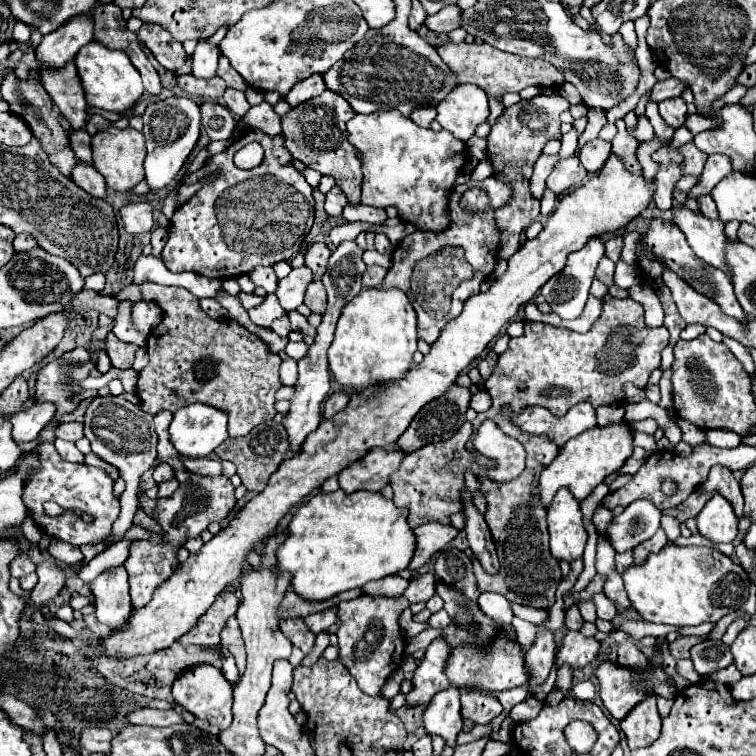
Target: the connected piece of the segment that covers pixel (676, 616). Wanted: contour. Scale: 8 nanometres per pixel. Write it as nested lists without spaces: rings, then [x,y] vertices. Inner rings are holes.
[[[672,542],[660,552],[652,552],[642,564],[630,564],[622,578],[632,608],[644,620],[672,626],[718,622],[722,616],[740,610],[750,592],[746,570],[740,564],[734,564],[718,548],[676,546]]]

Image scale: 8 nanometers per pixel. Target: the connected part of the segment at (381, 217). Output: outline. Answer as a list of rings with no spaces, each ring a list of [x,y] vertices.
[[[348,204],[342,214],[348,222],[360,220],[360,222],[370,222],[370,224],[382,224],[386,220],[386,212],[382,208],[374,206],[364,206],[364,204]]]

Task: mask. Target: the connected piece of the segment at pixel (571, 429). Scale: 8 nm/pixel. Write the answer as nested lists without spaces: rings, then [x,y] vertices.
[[[588,402],[576,404],[568,414],[560,418],[552,416],[546,408],[530,406],[517,415],[512,414],[510,421],[530,434],[546,436],[556,446],[562,446],[570,438],[596,428],[596,414]]]

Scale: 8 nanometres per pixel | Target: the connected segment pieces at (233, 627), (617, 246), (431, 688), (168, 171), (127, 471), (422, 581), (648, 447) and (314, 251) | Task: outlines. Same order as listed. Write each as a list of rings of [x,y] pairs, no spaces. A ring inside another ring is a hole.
[[[235,616],[230,617],[220,633],[221,645],[228,649],[236,660],[240,678],[246,668],[246,651],[240,627]]]
[[[614,236],[606,242],[606,256],[612,260],[612,262],[618,262],[620,260],[620,252],[622,252],[622,236]]]
[[[444,636],[432,640],[432,644],[426,648],[426,656],[422,658],[412,678],[414,692],[406,696],[408,706],[428,704],[436,692],[450,686],[448,678],[444,676],[444,664],[448,662],[448,652],[452,652],[452,646],[444,640]]]
[[[172,96],[166,100],[160,100],[156,104],[150,104],[144,112],[144,136],[146,136],[146,148],[148,156],[144,160],[146,170],[146,182],[150,190],[166,188],[172,178],[180,172],[182,164],[186,162],[188,154],[192,152],[198,136],[200,136],[200,106],[186,96]]]
[[[112,394],[98,396],[90,402],[86,410],[84,434],[92,444],[92,452],[98,454],[104,462],[116,466],[120,470],[120,476],[126,480],[126,490],[120,496],[122,512],[112,528],[112,536],[122,538],[132,528],[132,520],[138,510],[136,490],[140,484],[140,476],[156,462],[156,440],[158,438],[152,428],[152,416],[148,416],[148,412],[128,402],[124,396],[112,396]]]
[[[418,574],[418,576],[412,576],[410,578],[410,586],[406,588],[404,596],[408,598],[410,604],[426,602],[426,600],[430,600],[434,596],[434,584],[436,584],[434,574]]]
[[[634,432],[632,434],[634,436],[634,446],[640,446],[640,448],[644,448],[646,452],[656,452],[656,442],[654,442],[654,436],[650,436],[650,434],[640,434],[640,432]]]
[[[314,242],[306,252],[306,266],[312,270],[312,280],[322,280],[332,250],[326,242]]]

